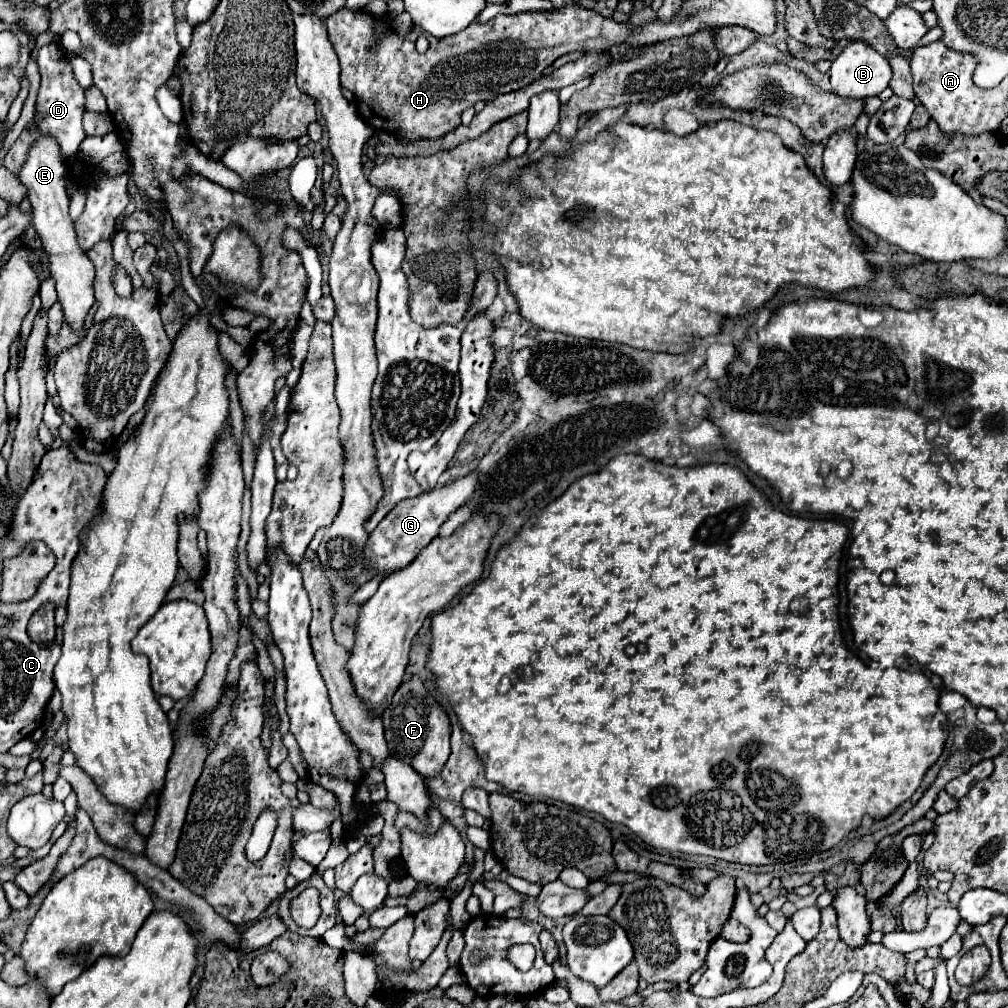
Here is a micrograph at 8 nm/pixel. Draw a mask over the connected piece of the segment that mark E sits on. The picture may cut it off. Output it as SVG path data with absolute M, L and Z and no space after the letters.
M39 136L35 144L31 146L31 152L27 154L27 160L19 172L21 184L27 188L27 196L33 206L33 226L37 234L43 240L43 248L49 254L51 264L51 276L57 284L59 302L63 306L65 320L73 326L73 330L79 330L83 326L83 320L93 306L93 264L83 254L83 250L77 246L75 228L69 218L69 198L65 192L65 172L67 166L63 164L63 158L59 154L59 146L51 136Z

